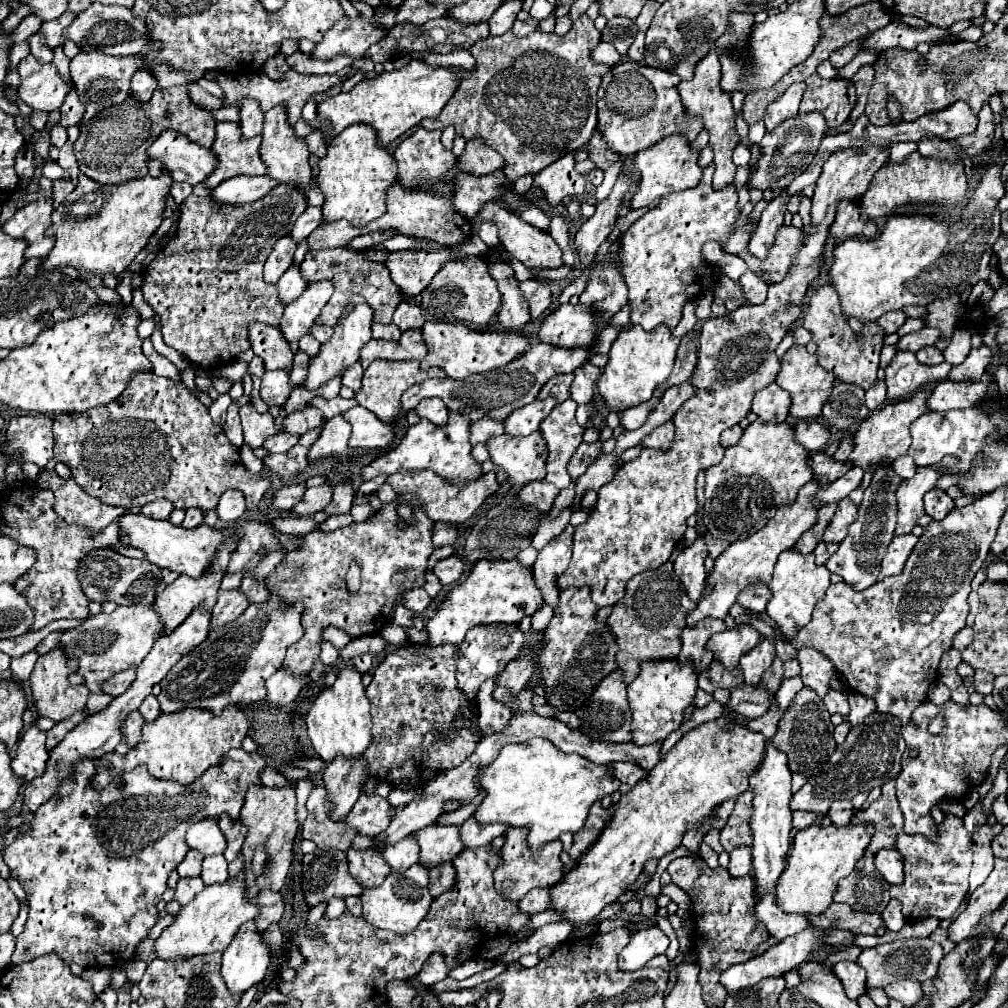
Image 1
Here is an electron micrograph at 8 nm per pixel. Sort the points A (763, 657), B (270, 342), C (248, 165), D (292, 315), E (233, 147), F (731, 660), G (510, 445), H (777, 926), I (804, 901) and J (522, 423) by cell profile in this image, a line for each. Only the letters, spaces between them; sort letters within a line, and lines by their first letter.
A
B
C E
D
F
G
H
I
J

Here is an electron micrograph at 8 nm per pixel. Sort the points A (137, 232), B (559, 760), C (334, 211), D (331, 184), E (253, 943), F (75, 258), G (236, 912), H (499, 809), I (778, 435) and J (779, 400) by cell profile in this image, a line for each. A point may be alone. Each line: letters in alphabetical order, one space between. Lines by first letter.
A F
B H
C D
E
G
I
J

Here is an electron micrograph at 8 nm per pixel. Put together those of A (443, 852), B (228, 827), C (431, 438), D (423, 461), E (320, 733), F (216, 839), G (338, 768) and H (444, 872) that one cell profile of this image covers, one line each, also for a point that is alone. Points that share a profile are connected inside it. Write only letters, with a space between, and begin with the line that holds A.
A
B
C D
E
F
G
H

